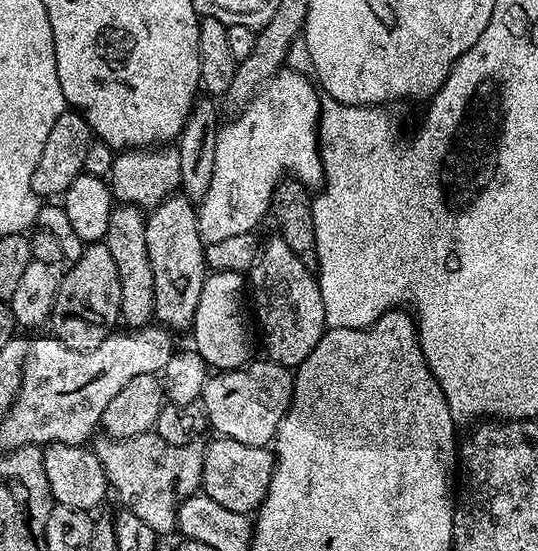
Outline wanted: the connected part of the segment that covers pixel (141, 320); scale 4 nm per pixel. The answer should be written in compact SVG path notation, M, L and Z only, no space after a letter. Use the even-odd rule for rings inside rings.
M116 203L109 214L109 230L105 237L105 243L109 254L113 254L117 275L121 277L121 310L119 315L122 323L128 329L148 327L155 314L153 266L149 266L149 246L145 246L146 225L144 211L132 204Z

